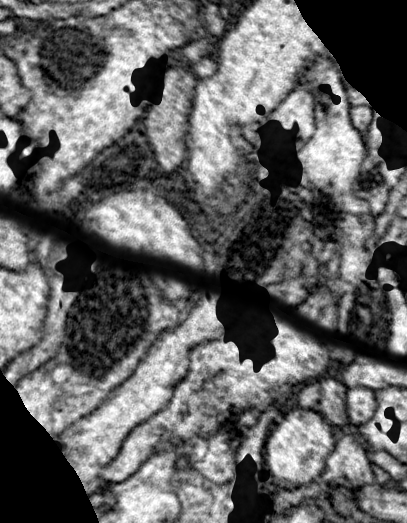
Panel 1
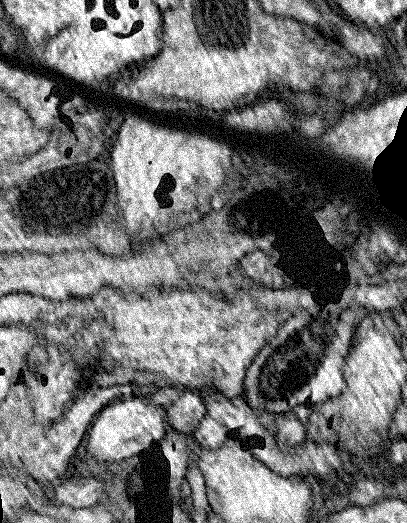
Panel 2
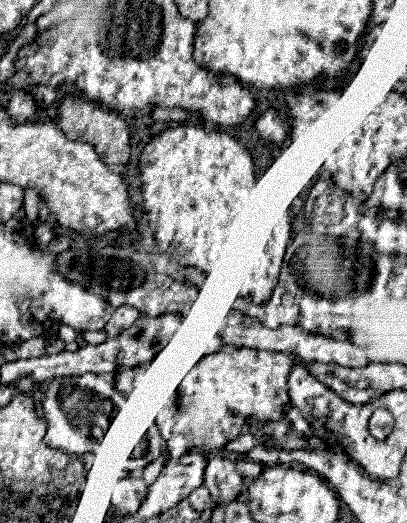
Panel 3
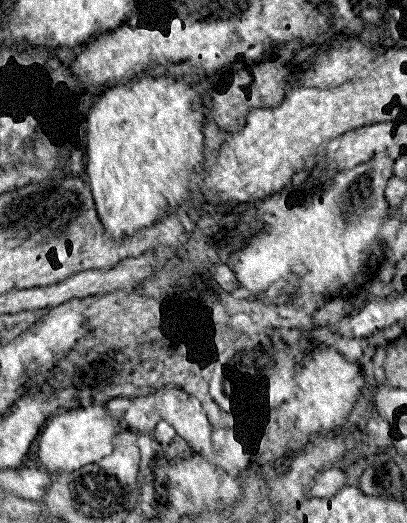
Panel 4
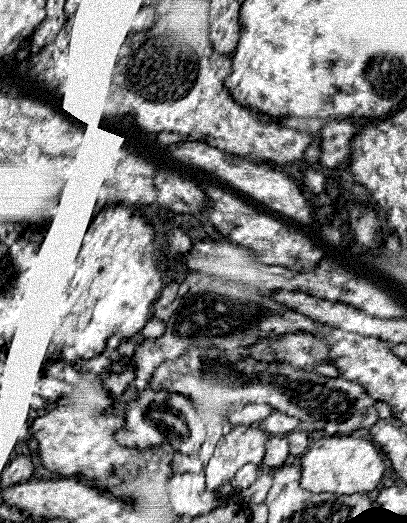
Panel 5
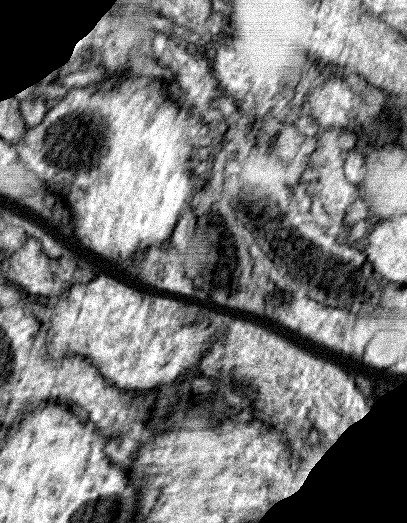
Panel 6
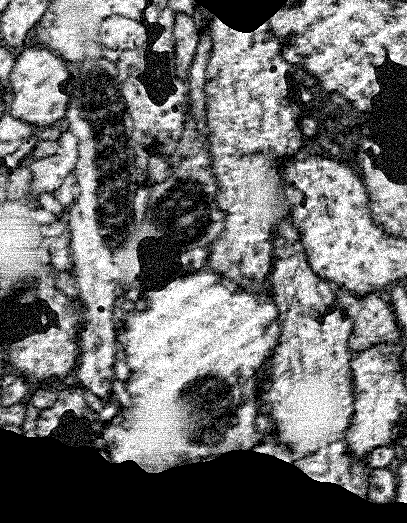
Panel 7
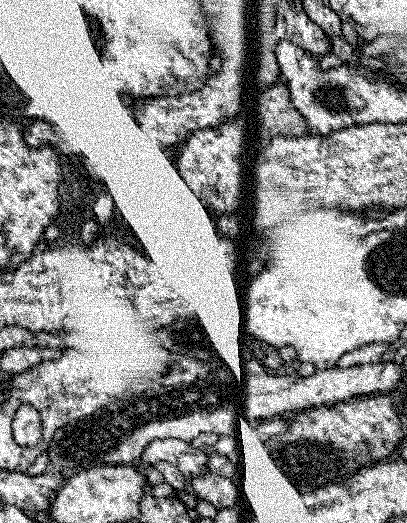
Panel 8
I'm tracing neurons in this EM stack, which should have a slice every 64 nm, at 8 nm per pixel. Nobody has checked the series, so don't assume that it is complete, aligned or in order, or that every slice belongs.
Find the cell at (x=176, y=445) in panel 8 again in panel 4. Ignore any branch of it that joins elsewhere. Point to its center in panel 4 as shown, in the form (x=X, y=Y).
(x=184, y=412)

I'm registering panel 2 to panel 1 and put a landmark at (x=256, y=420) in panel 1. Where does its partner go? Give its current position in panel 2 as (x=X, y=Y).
(x=109, y=386)

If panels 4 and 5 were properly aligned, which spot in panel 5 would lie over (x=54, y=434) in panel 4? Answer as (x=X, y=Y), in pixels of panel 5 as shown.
(x=364, y=453)

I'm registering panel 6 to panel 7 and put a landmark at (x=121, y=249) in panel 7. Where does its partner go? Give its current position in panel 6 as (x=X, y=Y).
(x=238, y=191)

